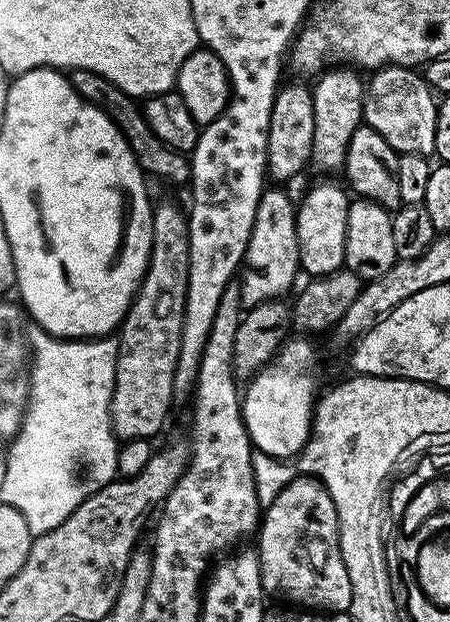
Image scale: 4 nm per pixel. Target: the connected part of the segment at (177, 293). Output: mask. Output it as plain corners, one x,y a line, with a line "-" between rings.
156,204
151,215
151,258
139,291
117,330
119,350
111,396
111,426
120,442
152,439
167,421
167,411
173,406
173,379
188,287
187,213
175,205

